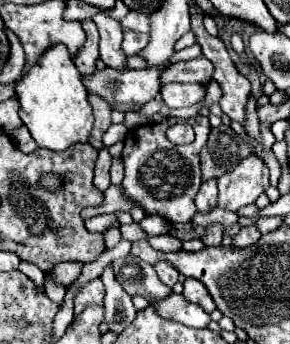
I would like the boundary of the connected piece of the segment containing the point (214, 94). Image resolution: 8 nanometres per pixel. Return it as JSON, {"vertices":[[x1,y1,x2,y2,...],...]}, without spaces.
{"vertices":[[211,80,209,84,207,84,207,93,205,96,204,106,199,111,200,115,208,116,210,106,219,101,221,98,221,86,215,82,215,80]]}

